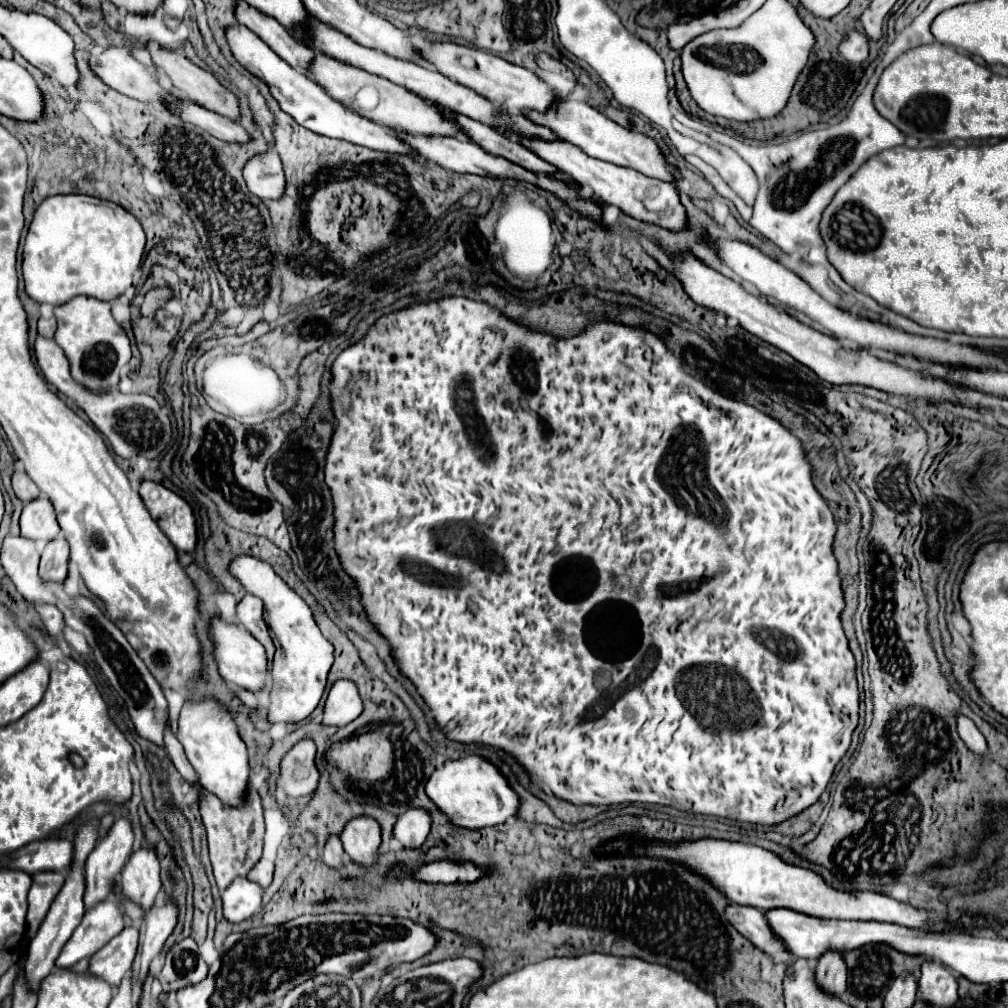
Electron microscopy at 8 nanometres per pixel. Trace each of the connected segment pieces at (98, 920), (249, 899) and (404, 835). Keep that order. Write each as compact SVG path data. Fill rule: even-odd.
M112 900L100 902L98 906L86 910L82 922L72 932L68 942L64 944L60 956L56 958L58 968L70 968L82 958L90 958L96 954L106 942L118 936L126 926L124 912L120 906L114 906Z
M236 878L232 886L222 892L222 906L224 918L232 924L244 922L260 912L262 888L248 878Z
M414 808L398 818L392 834L402 844L402 848L420 848L430 832L430 816L428 812Z

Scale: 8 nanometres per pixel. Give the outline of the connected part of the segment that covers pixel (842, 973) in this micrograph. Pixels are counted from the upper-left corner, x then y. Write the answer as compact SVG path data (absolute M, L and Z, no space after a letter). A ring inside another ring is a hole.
M822 956L818 960L818 966L814 970L816 984L820 986L822 992L832 994L832 996L842 996L846 990L846 964L842 956Z

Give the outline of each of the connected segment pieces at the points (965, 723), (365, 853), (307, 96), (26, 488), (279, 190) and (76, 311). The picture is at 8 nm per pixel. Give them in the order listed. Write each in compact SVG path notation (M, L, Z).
M958 716L958 734L960 734L960 738L964 740L964 744L968 746L968 750L972 754L980 754L980 756L988 754L986 740L984 740L984 736L980 734L980 730L976 728L976 724L970 718Z
M354 818L340 834L346 854L360 868L370 868L378 860L380 826L374 818Z
M232 24L230 28L226 28L226 42L228 42L230 52L236 58L236 62L242 64L258 80L266 82L268 88L270 88L270 94L278 100L280 108L286 114L290 114L300 126L304 126L304 128L308 128L312 132L330 136L330 138L348 140L352 144L360 144L360 146L380 150L380 152L410 152L410 148L390 128L382 128L382 126L370 122L368 118L344 108L340 102L332 100L306 74L294 70L290 64L280 60L280 56L276 56L276 52L272 52L270 46L264 44L264 40L260 40L248 28L244 28L240 24Z
M18 466L14 476L12 476L12 488L16 492L16 498L22 502L30 502L30 500L36 500L40 496L40 490L28 478L28 474L22 470L22 466Z
M266 150L248 160L242 170L244 182L258 198L280 198L284 194L284 172L276 150Z
M76 296L72 302L54 308L54 316L58 320L56 344L66 352L72 378L76 378L84 388L90 388L94 394L116 388L120 382L120 370L130 362L132 352L126 332L110 314L110 302Z

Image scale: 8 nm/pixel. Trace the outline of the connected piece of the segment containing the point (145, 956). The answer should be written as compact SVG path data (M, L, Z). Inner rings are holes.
M162 902L160 906L154 906L144 914L140 926L140 944L132 964L132 982L138 988L138 992L150 972L150 962L162 950L166 938L172 934L176 926L176 916L178 910L172 902Z

